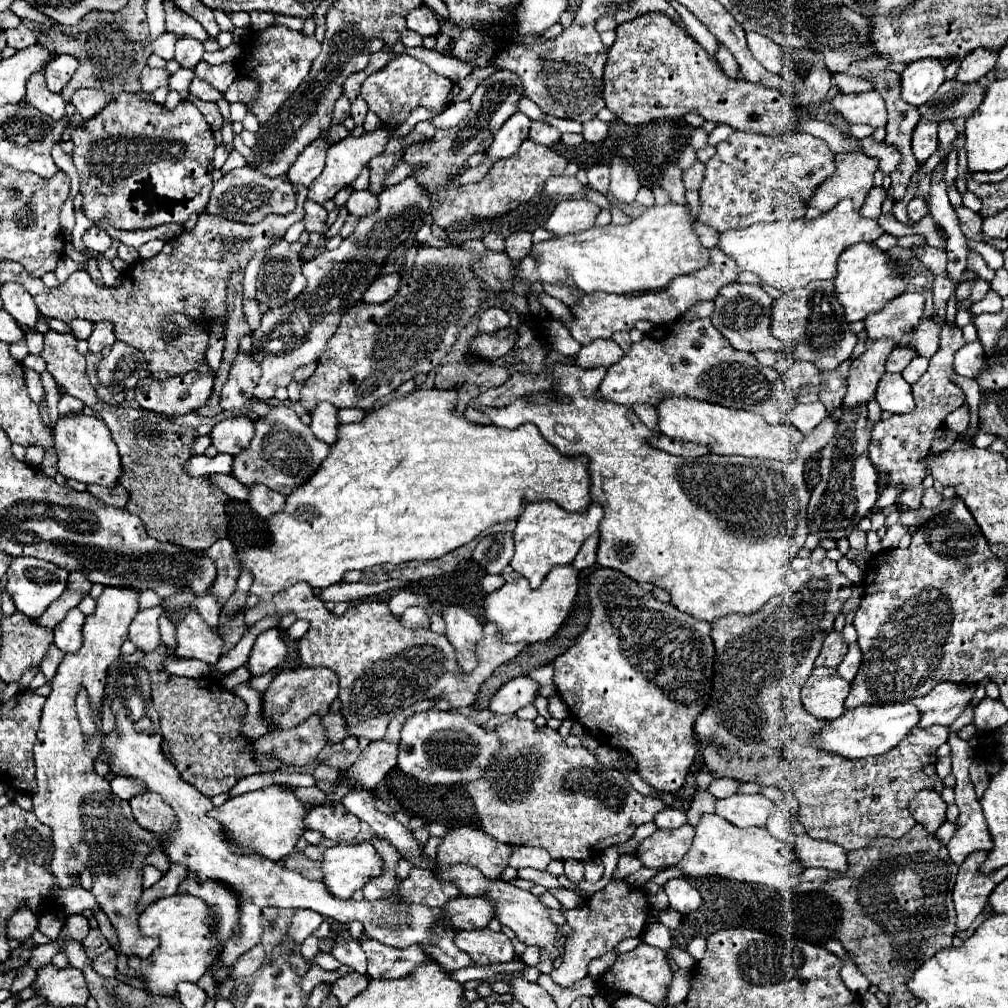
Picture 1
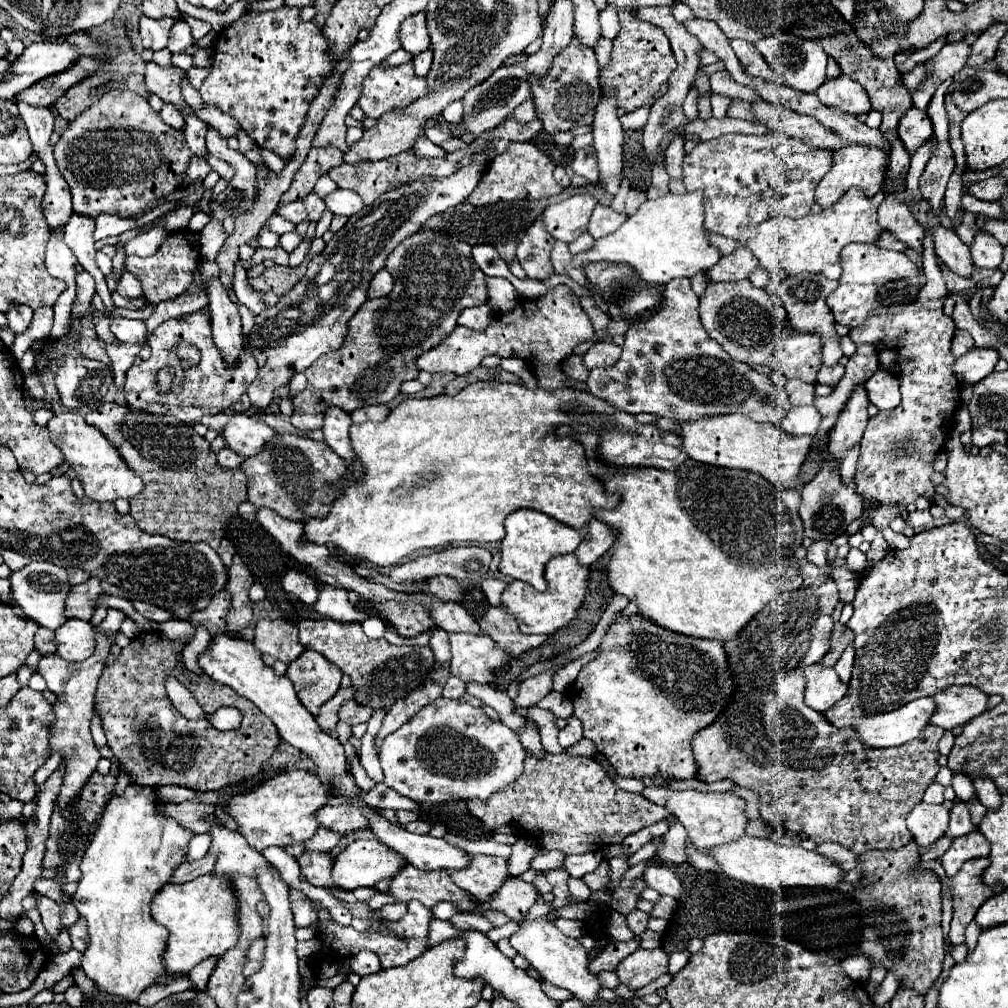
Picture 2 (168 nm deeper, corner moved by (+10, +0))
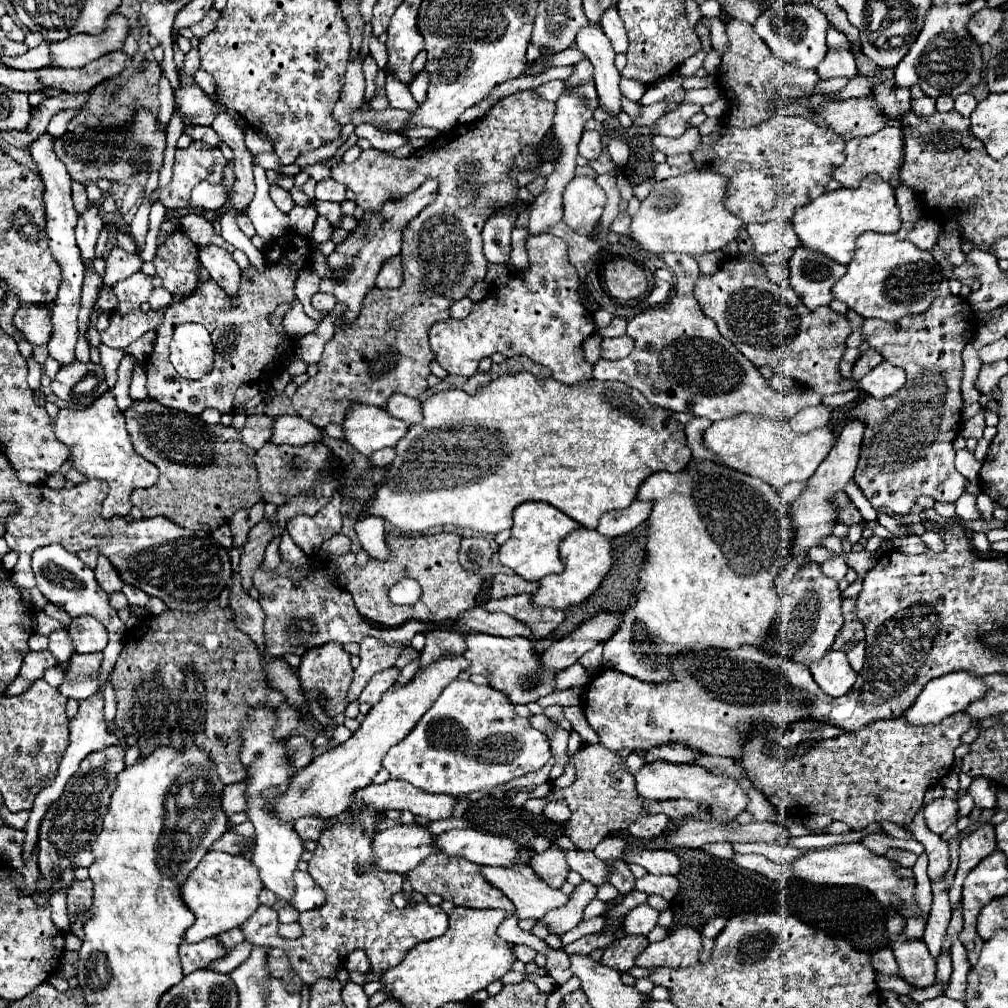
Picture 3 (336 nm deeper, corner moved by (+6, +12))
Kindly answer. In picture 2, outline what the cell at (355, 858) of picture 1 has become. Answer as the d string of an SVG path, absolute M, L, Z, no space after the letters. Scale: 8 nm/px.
M353 840L333 860L331 878L343 890L355 890L361 886L375 886L383 878L393 878L405 866L403 858L397 858L379 840Z

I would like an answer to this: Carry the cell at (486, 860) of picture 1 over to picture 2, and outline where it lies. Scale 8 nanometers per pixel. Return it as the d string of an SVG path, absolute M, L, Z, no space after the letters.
M469 854L469 866L465 870L447 870L447 874L477 900L487 900L509 876L507 860L483 854Z

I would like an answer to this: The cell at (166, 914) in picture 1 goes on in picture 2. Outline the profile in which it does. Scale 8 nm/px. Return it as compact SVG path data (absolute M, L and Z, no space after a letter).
M213 874L199 876L185 884L163 886L151 902L153 920L169 930L167 950L163 954L165 970L189 974L199 962L209 956L223 956L239 938L239 924L235 916L235 896L229 880Z

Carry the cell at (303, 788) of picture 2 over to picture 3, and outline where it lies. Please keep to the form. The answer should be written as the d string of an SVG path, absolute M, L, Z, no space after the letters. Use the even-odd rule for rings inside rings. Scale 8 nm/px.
M461 654L443 656L441 660L429 664L419 674L415 674L407 684L391 686L383 694L381 702L377 702L377 706L369 710L359 730L345 744L327 750L325 754L313 758L309 766L299 770L299 774L293 778L293 786L281 798L277 798L277 814L281 814L281 818L285 820L297 820L303 816L333 818L345 812L351 806L353 794L373 782L375 774L381 770L381 760L387 750L399 744L413 730L413 726L431 708L443 688L449 686L467 666L469 662L465 662ZM305 784L309 786L305 792L301 792Z

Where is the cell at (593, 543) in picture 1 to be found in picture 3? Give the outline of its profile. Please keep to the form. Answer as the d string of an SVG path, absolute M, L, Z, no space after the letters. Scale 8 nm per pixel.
M635 500L635 502L633 502L629 508L625 508L625 510L613 510L613 512L603 514L601 520L599 520L597 530L599 530L603 536L609 536L609 538L627 534L627 532L631 532L633 528L637 528L641 522L645 522L645 520L649 518L651 510L653 510L653 504L651 504L651 502Z

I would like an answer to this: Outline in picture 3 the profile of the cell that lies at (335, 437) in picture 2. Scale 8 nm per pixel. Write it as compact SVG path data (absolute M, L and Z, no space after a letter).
M353 404L343 422L345 440L357 448L363 456L395 446L409 430L409 424L389 416L385 410L375 406Z

